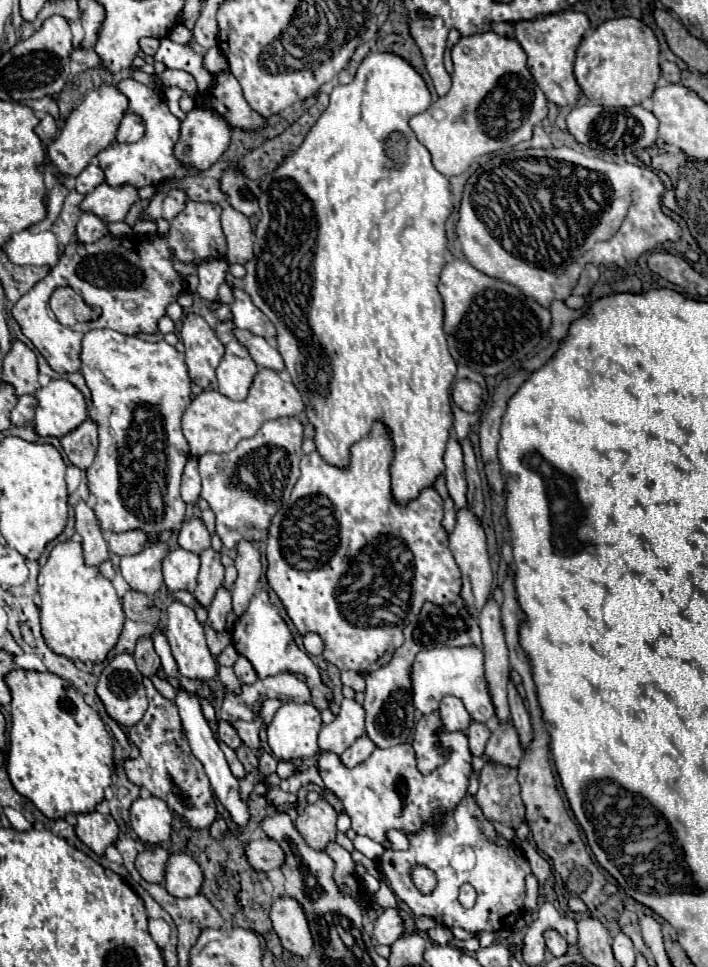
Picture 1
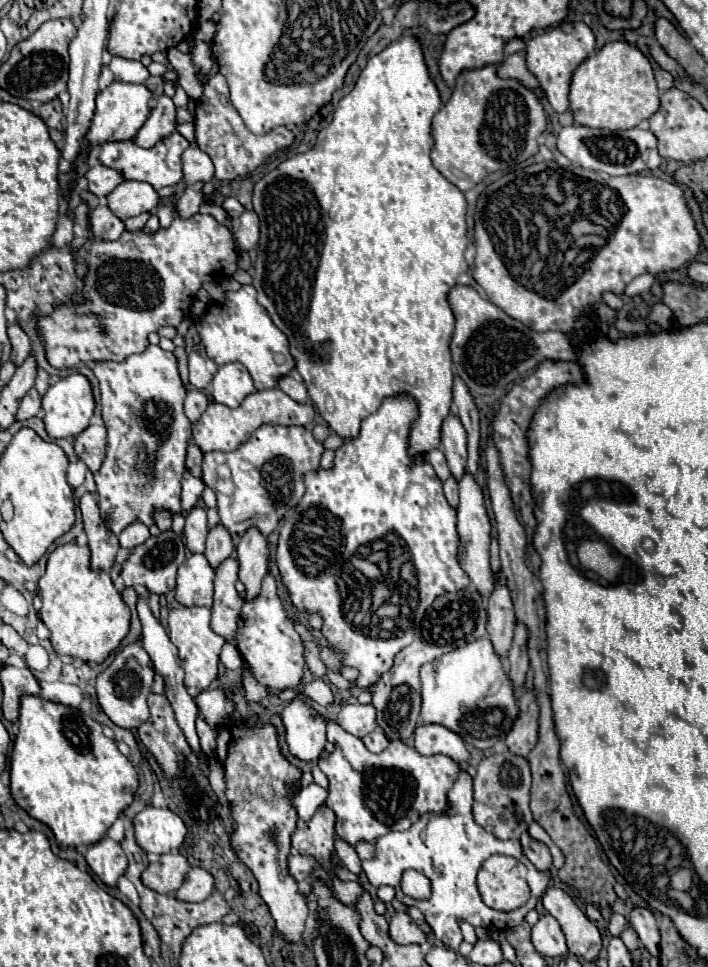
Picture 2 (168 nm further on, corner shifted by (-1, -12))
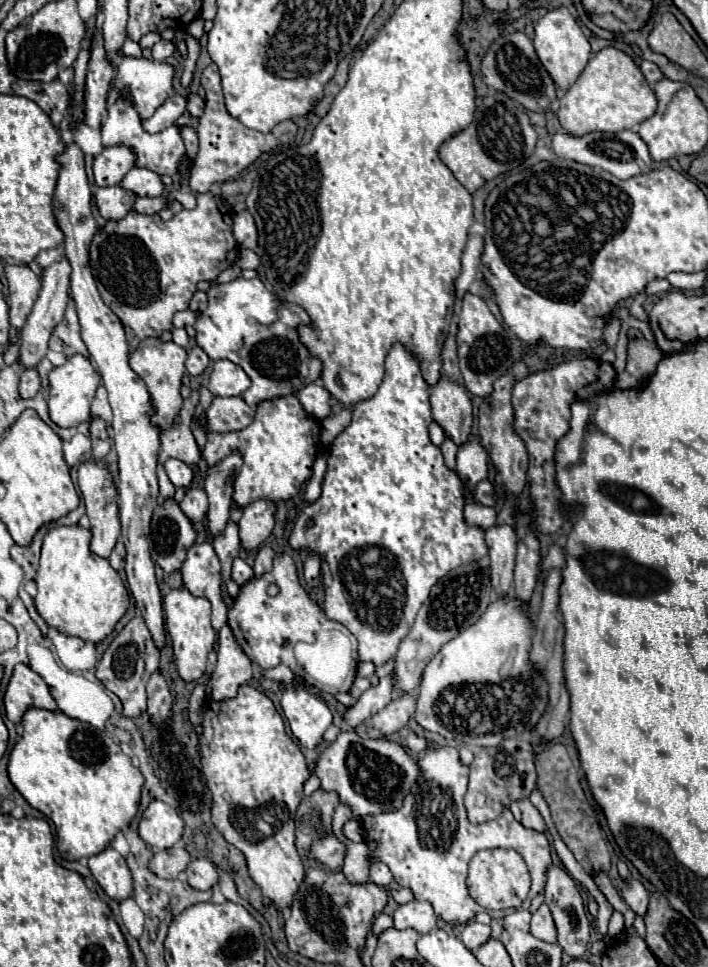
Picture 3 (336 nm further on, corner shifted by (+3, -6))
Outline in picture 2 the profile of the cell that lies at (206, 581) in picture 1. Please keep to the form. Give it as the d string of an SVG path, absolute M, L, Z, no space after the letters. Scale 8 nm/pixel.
M217 524L215 528L209 530L205 556L207 556L207 560L213 568L217 568L225 558L229 558L233 550L235 550L233 538L231 538L231 534L227 532L227 528L223 524Z

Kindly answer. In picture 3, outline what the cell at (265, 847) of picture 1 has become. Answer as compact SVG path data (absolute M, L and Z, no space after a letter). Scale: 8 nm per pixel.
M329 834L321 840L317 840L309 848L309 858L321 862L331 872L341 872L343 858L345 858L345 846L341 846L341 842L337 842L337 838L333 838L333 834Z

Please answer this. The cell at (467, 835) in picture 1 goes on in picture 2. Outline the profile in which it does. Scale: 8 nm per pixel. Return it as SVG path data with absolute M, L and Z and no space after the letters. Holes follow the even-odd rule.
M459 770L457 780L453 782L451 790L447 792L449 808L445 812L423 814L411 828L407 828L403 832L389 832L385 836L379 836L375 840L375 856L371 860L363 860L363 872L367 874L369 882L373 886L383 886L383 884L393 886L397 890L397 898L405 906L417 906L423 912L427 924L433 928L435 936L451 950L459 950L459 944L463 942L463 934L461 934L461 926L459 926L461 920L469 922L475 928L477 926L483 926L489 930L493 930L493 928L507 930L509 928L507 912L497 912L497 910L485 906L477 892L475 876L477 876L477 870L481 868L481 864L485 862L485 858L489 858L493 854L507 854L507 856L521 860L529 868L527 882L531 888L531 900L525 906L511 912L511 928L515 928L519 922L525 920L525 914L535 908L537 900L545 894L547 884L551 880L549 870L541 872L525 858L519 840L515 840L515 838L499 840L475 824L475 820L471 816L471 804L473 804L473 784L471 782L473 782L471 776L465 770ZM405 870L417 870L431 880L431 898L429 900L421 902L421 900L405 896L401 892L401 874Z

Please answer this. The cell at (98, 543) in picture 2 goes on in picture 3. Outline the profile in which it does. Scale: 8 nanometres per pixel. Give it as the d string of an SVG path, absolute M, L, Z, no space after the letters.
M85 462L79 466L79 478L77 478L79 490L83 494L85 500L85 512L87 518L91 522L91 552L101 556L101 558L109 558L109 554L115 548L115 542L121 536L121 524L119 524L119 512L117 512L117 500L115 500L115 482L113 482L113 474L109 472L107 464L97 464L97 462Z

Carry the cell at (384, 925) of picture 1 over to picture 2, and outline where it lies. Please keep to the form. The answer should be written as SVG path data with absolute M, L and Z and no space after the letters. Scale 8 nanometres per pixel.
M397 912L391 918L389 932L397 944L421 944L423 946L427 942L427 934L409 918L407 912Z

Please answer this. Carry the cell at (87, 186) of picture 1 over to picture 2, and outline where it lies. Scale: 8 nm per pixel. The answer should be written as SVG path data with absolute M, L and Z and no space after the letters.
M99 164L99 166L95 166L95 168L91 168L91 170L87 172L87 186L89 186L89 190L91 190L93 194L97 194L101 200L105 200L105 196L111 194L113 188L115 188L117 184L121 184L121 182L123 182L121 172L113 170L113 168L105 168L103 164Z

